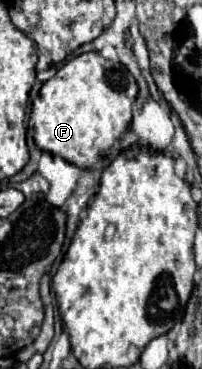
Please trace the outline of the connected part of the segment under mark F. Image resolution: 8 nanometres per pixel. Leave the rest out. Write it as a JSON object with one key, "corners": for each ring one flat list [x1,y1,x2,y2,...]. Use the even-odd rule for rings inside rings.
{"corners":[[98,52,80,54,44,82,40,98,32,102,34,142,40,150,58,154,78,168,90,168,98,162,98,152,108,150,130,126,134,98,136,80,126,68,102,58]]}

